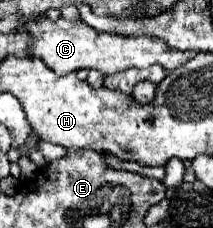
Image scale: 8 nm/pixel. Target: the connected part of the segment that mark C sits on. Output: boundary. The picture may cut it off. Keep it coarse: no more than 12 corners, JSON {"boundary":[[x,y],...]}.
{"boundary":[[38,19],[30,55],[56,75],[104,75],[194,57],[158,37],[98,33],[84,21]]}

